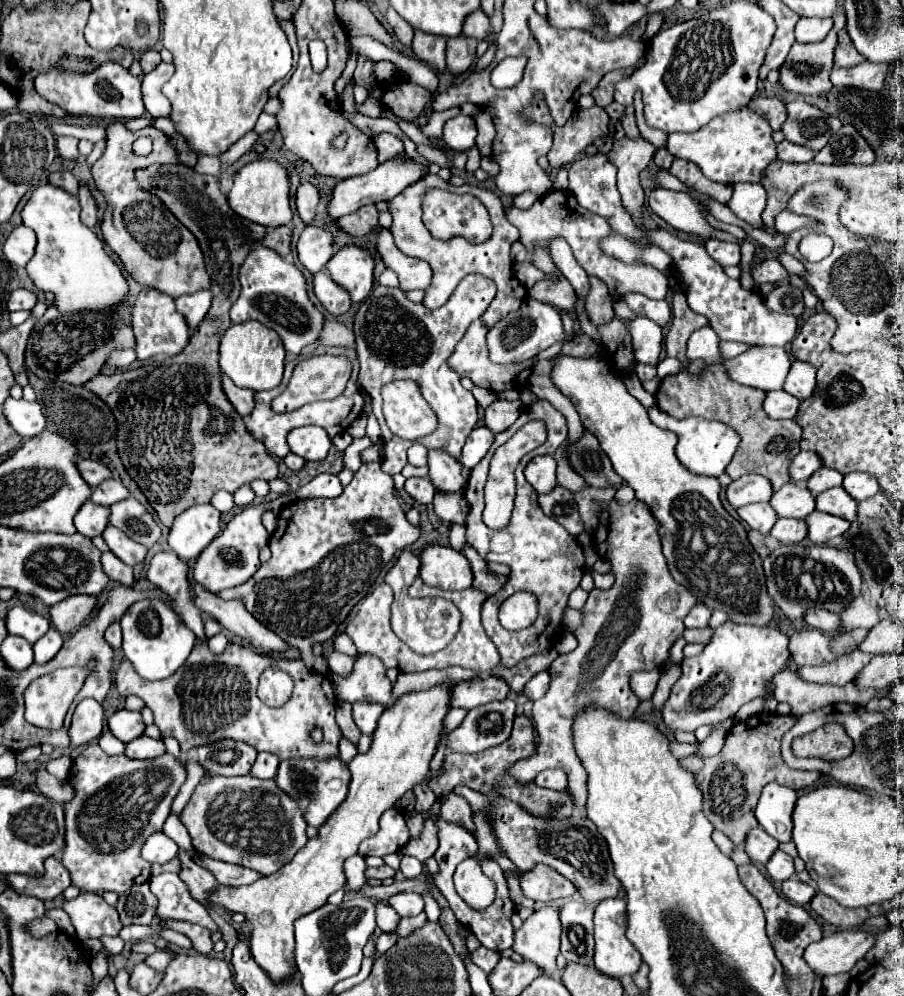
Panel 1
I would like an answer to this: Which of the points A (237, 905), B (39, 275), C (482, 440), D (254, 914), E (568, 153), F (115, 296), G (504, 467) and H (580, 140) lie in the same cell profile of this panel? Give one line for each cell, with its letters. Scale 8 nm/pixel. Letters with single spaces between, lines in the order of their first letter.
A D
B F
C
E H
G

